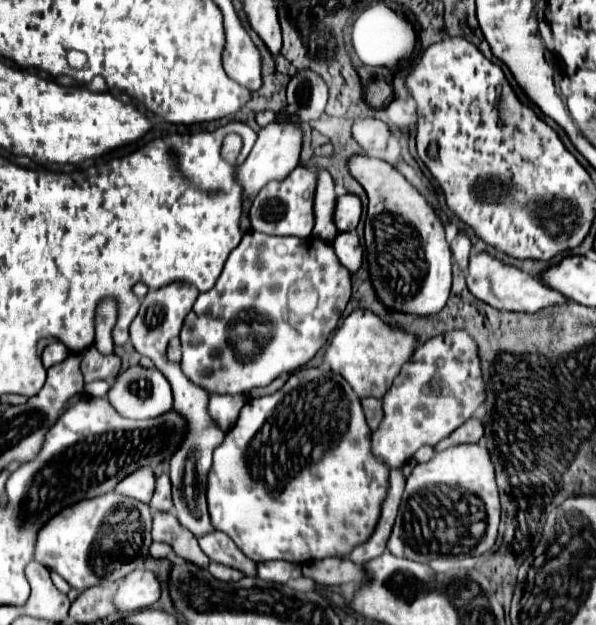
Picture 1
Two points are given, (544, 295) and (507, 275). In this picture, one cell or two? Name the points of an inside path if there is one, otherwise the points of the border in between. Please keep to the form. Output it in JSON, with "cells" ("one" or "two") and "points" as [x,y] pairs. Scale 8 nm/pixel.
{"cells":"one","points":[[525,287]]}

